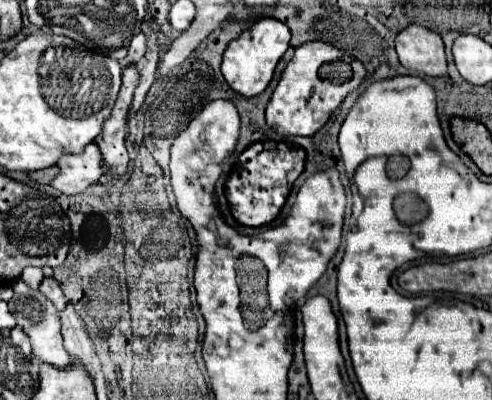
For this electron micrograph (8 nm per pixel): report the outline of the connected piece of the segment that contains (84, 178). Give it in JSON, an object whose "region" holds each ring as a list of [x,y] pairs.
{"region":[[[90,142],[80,154],[62,154],[56,166],[60,168],[60,172],[50,182],[50,186],[66,196],[84,192],[104,174],[102,156],[94,142]]]}

